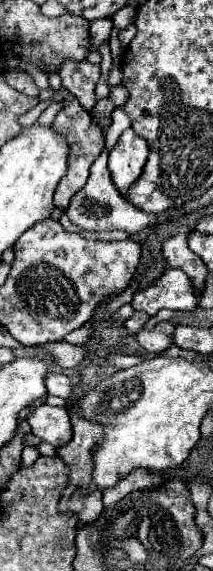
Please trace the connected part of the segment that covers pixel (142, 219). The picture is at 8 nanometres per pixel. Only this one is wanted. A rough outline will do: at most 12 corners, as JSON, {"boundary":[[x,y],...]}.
{"boundary":[[107,151],[65,213],[79,229],[139,233],[161,215],[129,205]]}

